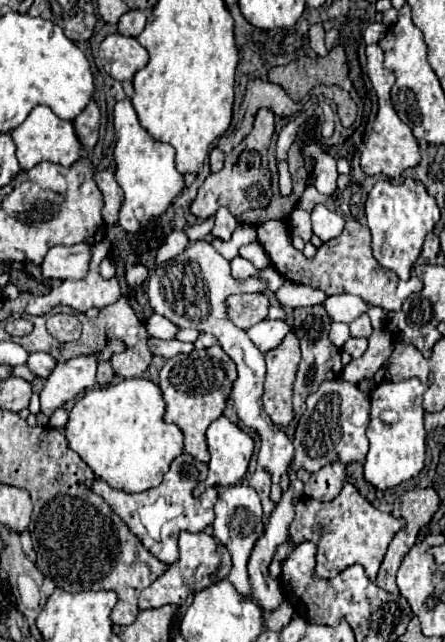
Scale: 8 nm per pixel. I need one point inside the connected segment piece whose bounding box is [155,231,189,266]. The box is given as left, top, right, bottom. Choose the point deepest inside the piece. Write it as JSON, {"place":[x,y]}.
{"place":[176,242]}

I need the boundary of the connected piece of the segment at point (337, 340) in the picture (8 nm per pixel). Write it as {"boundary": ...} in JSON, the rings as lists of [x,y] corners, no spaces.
{"boundary":[[[333,323],[331,331],[329,331],[329,339],[331,343],[335,343],[335,347],[343,347],[345,341],[349,339],[349,325],[347,323]]]}

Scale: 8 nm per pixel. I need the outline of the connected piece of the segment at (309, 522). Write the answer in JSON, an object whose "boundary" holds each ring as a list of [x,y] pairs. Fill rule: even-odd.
{"boundary":[[[345,483],[341,493],[329,501],[317,501],[311,497],[301,497],[299,503],[295,505],[295,519],[289,527],[289,539],[275,549],[275,561],[285,561],[287,555],[293,553],[293,549],[299,543],[311,541],[317,547],[317,565],[315,573],[319,579],[333,579],[341,571],[345,571],[349,565],[363,565],[365,575],[373,581],[377,577],[379,565],[385,557],[385,551],[393,539],[393,535],[403,527],[403,519],[395,519],[391,513],[381,513],[377,511],[371,503],[367,503],[359,491],[351,485]]]}

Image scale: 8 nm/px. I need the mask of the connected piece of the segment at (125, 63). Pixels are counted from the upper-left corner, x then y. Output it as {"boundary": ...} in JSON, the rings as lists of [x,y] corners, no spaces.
{"boundary":[[[107,35],[99,47],[99,59],[107,75],[117,81],[133,79],[133,75],[143,69],[149,61],[147,49],[137,43],[133,37],[125,35]]]}

